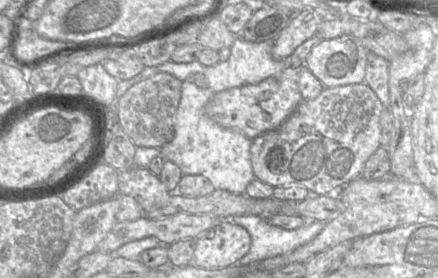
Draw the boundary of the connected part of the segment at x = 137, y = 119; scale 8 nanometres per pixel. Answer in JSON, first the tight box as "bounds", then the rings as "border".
{"bounds":[117,72,182,148],"border":[[[160,72],[130,87],[117,99],[117,114],[123,131],[137,147],[159,148],[174,137],[175,116],[182,94],[182,81]]]}

